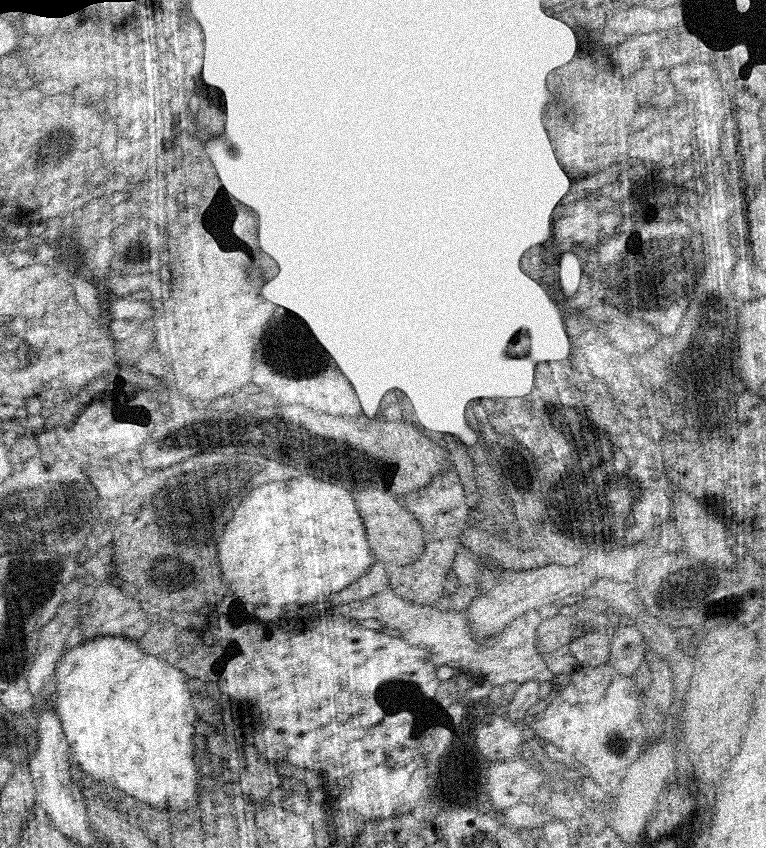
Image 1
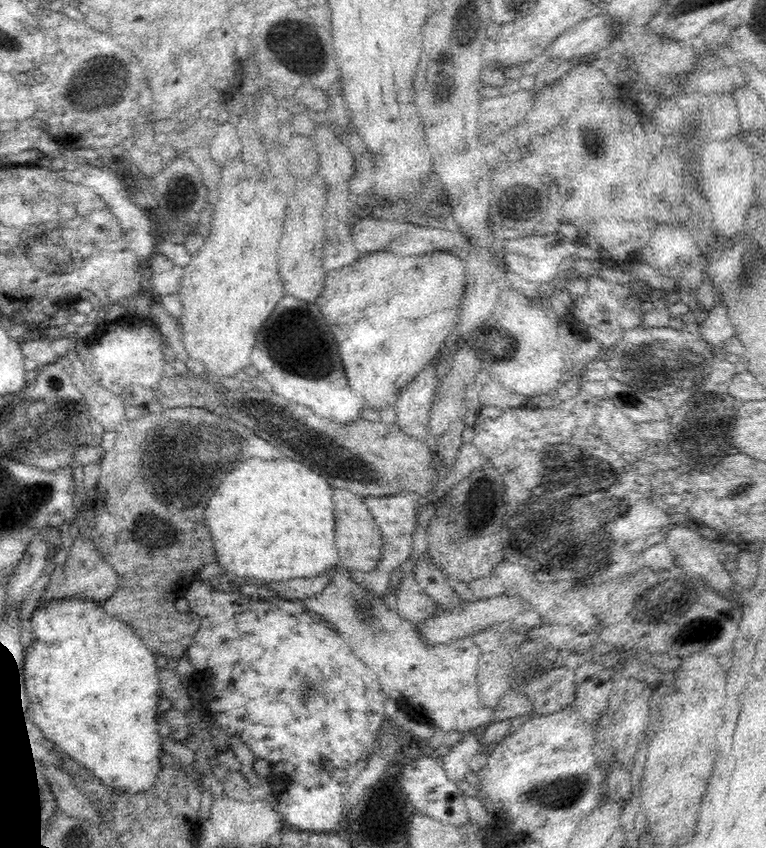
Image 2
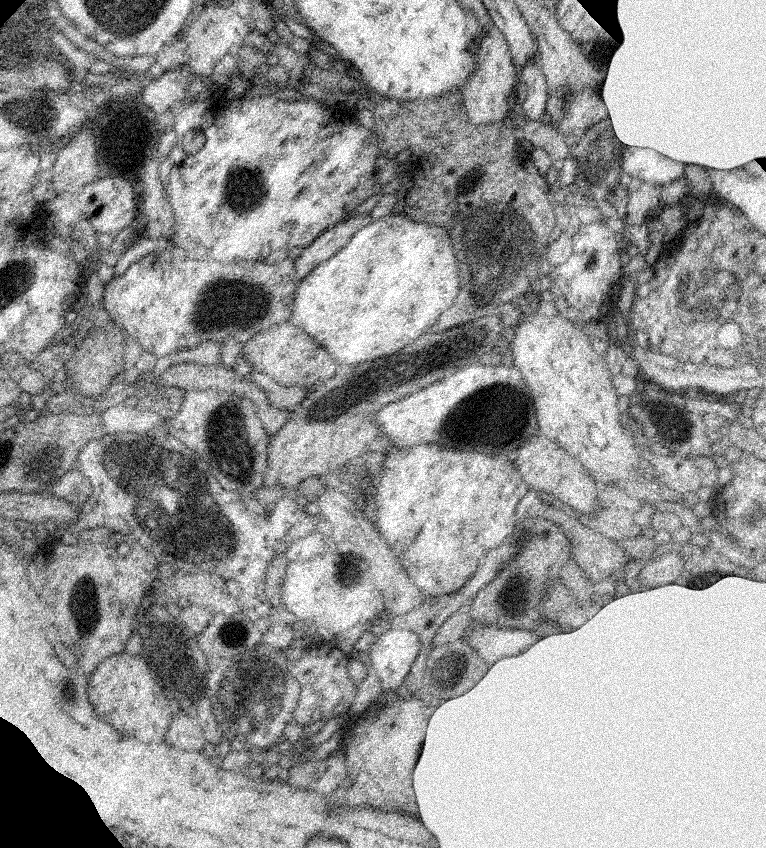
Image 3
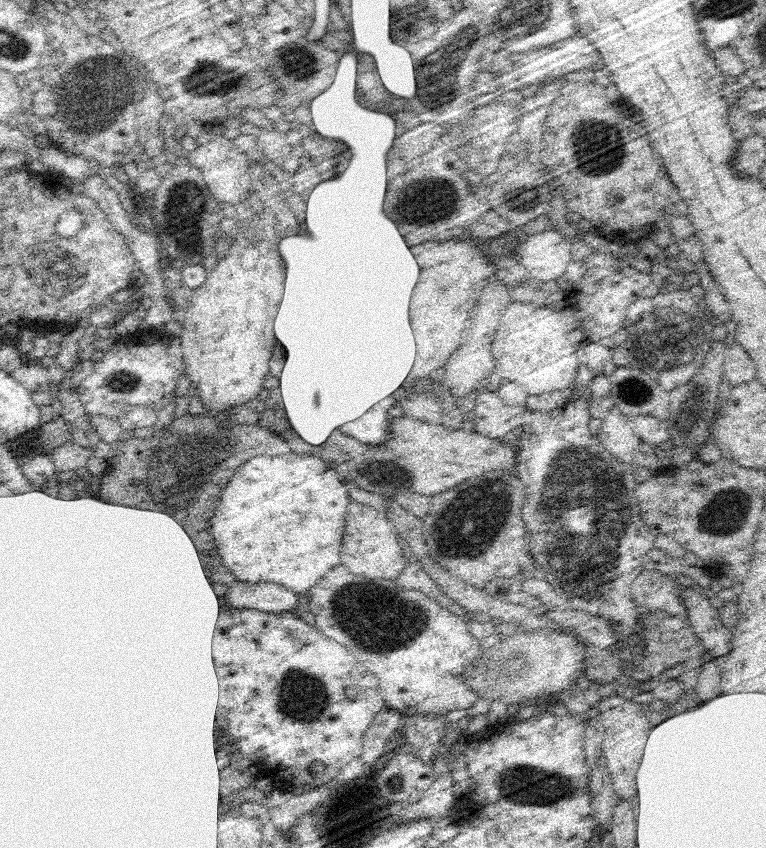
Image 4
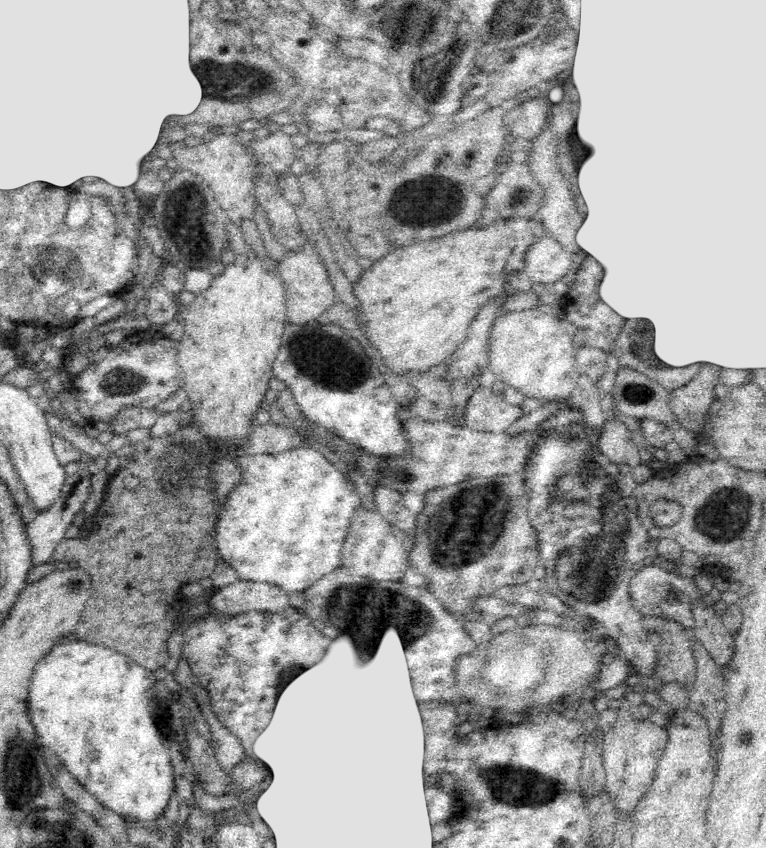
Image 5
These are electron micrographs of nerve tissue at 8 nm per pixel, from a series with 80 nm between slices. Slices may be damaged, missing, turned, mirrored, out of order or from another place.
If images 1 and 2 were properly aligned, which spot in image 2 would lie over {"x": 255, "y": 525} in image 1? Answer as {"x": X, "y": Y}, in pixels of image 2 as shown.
{"x": 238, "y": 497}

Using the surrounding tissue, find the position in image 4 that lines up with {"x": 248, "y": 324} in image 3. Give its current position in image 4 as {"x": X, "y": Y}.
{"x": 371, "y": 590}

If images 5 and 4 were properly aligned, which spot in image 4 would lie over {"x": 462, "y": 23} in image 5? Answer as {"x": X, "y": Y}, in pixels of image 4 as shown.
{"x": 462, "y": 23}

